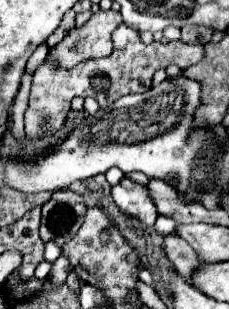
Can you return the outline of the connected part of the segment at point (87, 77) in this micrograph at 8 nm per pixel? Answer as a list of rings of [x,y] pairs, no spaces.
[[[119,24],[112,33],[113,51],[107,58],[95,58],[87,60],[83,64],[77,64],[71,70],[55,70],[49,64],[43,64],[33,74],[33,86],[29,96],[29,106],[25,110],[25,132],[29,136],[39,136],[43,128],[61,128],[67,114],[71,100],[75,96],[93,96],[99,102],[99,108],[107,108],[117,98],[125,94],[145,92],[151,88],[153,74],[159,68],[167,68],[169,64],[177,64],[181,70],[197,64],[205,50],[201,44],[185,44],[181,40],[167,42],[165,46],[161,42],[151,42],[149,46],[141,42],[139,34],[133,32],[133,28]]]

